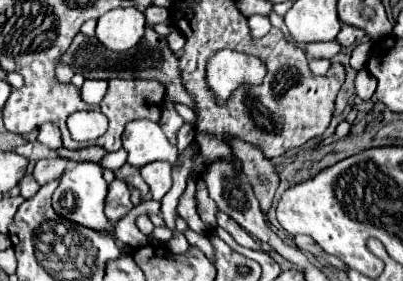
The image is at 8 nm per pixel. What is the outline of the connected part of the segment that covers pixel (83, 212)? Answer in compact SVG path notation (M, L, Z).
M81 161L73 169L63 171L63 175L59 177L59 185L53 193L53 209L61 217L71 219L79 225L85 225L85 227L91 227L97 231L109 231L109 223L103 213L105 195L107 195L107 183L103 179L103 169L97 163Z

